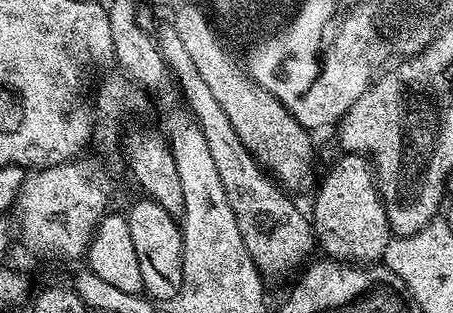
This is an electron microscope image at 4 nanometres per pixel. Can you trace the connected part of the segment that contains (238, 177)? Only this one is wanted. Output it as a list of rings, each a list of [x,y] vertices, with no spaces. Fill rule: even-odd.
[[[164,24],[160,31],[155,31],[154,38],[178,87],[183,105],[184,102],[188,105],[187,113],[196,119],[202,128],[202,136],[206,136],[206,148],[210,148],[210,157],[218,167],[222,188],[226,188],[226,200],[230,200],[230,208],[234,208],[234,220],[238,220],[238,232],[242,232],[242,244],[246,244],[246,252],[250,252],[254,264],[265,279],[284,278],[292,273],[295,275],[313,257],[312,249],[315,251],[318,246],[309,215],[305,211],[303,214],[292,203],[293,195],[281,189],[244,147],[242,140],[238,140],[238,132],[234,132],[230,116],[226,116],[218,100],[214,100],[214,92],[210,92],[194,60],[186,53],[182,40],[178,40],[178,32],[171,25]]]

